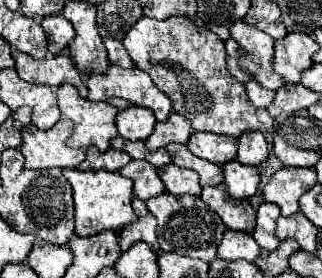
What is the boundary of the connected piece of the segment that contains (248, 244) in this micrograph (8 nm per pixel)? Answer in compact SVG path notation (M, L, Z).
M227 230L219 248L217 248L217 256L223 260L247 260L247 262L255 262L259 256L265 258L265 250L257 246L257 242L253 240L251 234L247 232L235 232L235 230Z

